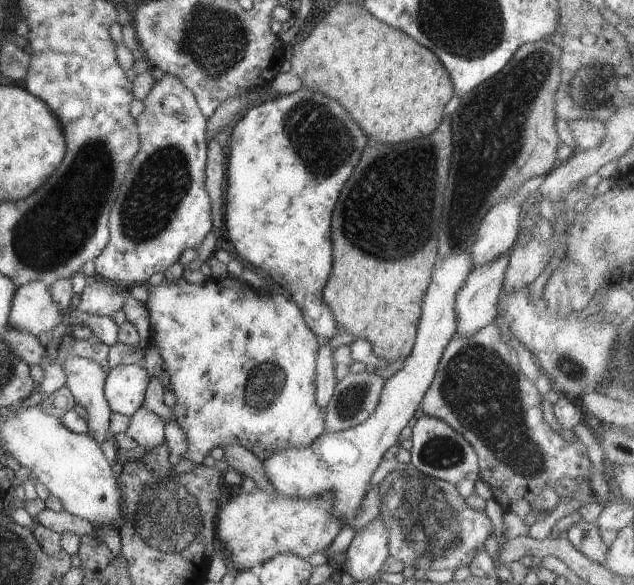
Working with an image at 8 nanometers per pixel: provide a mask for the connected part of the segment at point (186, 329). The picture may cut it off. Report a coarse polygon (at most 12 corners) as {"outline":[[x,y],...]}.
{"outline":[[233,276],[146,284],[185,458],[325,432],[318,337]]}

